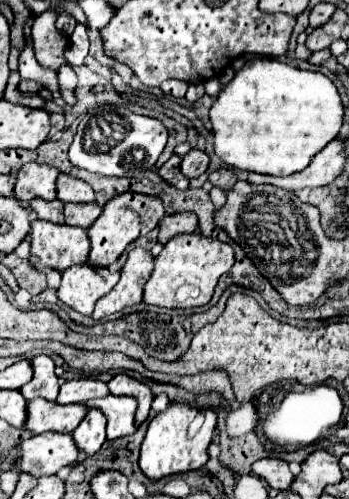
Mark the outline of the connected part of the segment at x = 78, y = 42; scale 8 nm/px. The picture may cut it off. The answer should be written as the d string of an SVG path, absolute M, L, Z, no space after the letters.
M77 26L69 38L69 46L64 50L66 62L71 66L81 66L89 52L89 38L83 26Z

